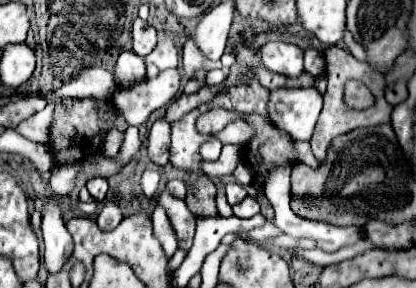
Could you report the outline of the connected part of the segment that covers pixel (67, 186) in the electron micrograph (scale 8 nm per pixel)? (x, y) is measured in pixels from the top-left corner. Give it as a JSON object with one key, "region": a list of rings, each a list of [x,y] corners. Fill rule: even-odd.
{"region":[[[63,163],[63,167],[53,167],[51,173],[51,189],[59,197],[69,197],[75,187],[77,175],[83,163]]]}

